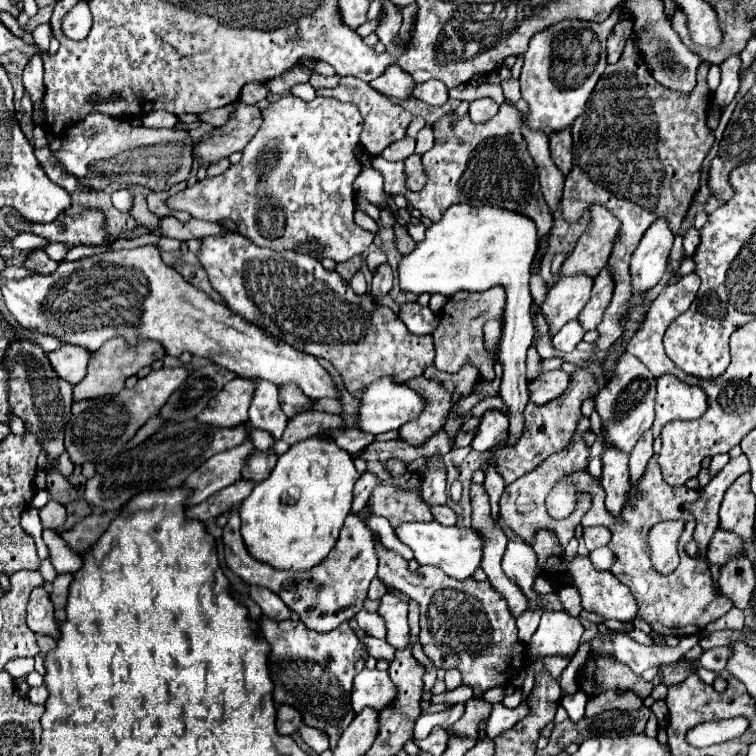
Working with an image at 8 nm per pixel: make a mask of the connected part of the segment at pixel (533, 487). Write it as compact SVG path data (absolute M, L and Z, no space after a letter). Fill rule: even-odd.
M581 418L579 428L577 428L577 432L575 432L571 444L569 444L563 452L559 452L559 454L547 458L545 464L541 464L541 468L535 468L533 472L521 476L521 478L515 480L513 484L509 484L509 486L505 488L505 492L501 494L501 500L499 500L499 512L501 512L503 520L505 520L505 522L513 528L513 532L515 532L519 538L523 538L527 544L533 540L533 534L535 534L539 528L551 528L551 530L555 530L559 542L561 542L563 546L567 546L567 542L575 536L575 528L579 526L583 514L589 510L589 506L591 506L591 498L589 498L587 494L579 496L579 502L577 502L575 512L573 512L569 518L565 518L565 520L555 520L555 518L551 518L551 516L547 514L547 508L545 508L545 496L549 494L549 490L555 486L555 482L557 482L561 476L571 474L573 470L587 468L589 446L585 446L585 442L581 440L583 432L587 432L587 430L591 430L591 422L589 422L589 418Z

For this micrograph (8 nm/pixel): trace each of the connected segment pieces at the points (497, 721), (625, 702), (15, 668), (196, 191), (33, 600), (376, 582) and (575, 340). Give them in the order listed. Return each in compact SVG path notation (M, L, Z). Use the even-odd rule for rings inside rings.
M523 700L517 708L513 708L513 710L509 710L509 708L505 708L501 702L497 702L497 704L493 704L493 712L491 712L491 716L489 716L489 724L487 724L487 736L489 738L495 738L495 736L499 736L501 734L501 730L507 730L507 728L511 728L511 726L515 726L521 718L525 718L529 714L529 704L527 704L527 700Z
M601 692L599 696L589 698L585 716L597 716L607 710L639 710L643 706L643 700L635 696L633 692Z
M13 658L5 664L5 672L11 676L11 678L19 678L19 676L25 676L33 670L33 658Z
M289 94L279 98L277 102L271 102L267 108L261 110L261 114L263 124L251 138L251 142L243 148L241 162L231 166L221 176L205 178L203 182L185 188L169 200L169 208L187 210L193 218L209 222L231 218L233 222L237 222L239 234L247 236L263 248L295 250L307 240L317 240L323 246L323 252L315 254L315 258L333 258L337 264L363 254L373 242L373 232L367 232L353 222L353 182L361 172L361 164L355 158L355 148L359 144L359 134L363 128L359 108L355 104L345 104L333 98L317 96L315 100L305 102Z
M37 586L31 592L27 604L27 626L35 634L45 634L51 638L59 638L59 626L53 614L53 602L49 600L49 592L45 586Z
M373 578L371 580L371 586L369 586L369 598L371 600L379 600L385 594L387 594L387 586L379 578Z
M571 320L553 336L553 346L557 352L571 352L581 342L583 334L585 330L581 328L581 324L577 320Z

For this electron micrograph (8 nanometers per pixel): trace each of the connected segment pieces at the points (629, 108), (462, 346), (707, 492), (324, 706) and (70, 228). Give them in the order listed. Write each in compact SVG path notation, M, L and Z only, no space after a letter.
M629 38L621 58L617 64L609 64L605 72L601 74L601 80L597 82L597 88L593 90L593 96L589 98L589 104L585 108L585 114L581 120L575 120L571 126L573 134L573 170L565 180L565 192L561 200L563 218L567 222L577 222L585 210L589 210L593 204L601 204L607 210L611 210L619 222L621 230L617 234L617 240L613 242L613 252L607 260L607 268L613 272L613 300L609 302L609 308L605 310L605 316L601 324L597 326L599 338L595 340L595 352L607 352L613 342L623 334L621 328L621 316L625 316L625 304L631 296L631 276L629 276L629 260L635 252L641 236L645 230L659 218L665 218L669 228L677 234L683 216L689 208L691 198L695 196L699 188L699 176L701 176L701 164L707 152L713 146L713 132L707 128L707 112L711 104L711 92L707 88L707 70L711 64L701 64L697 72L697 86L691 94L679 94L669 92L661 84L657 84L651 74L647 72L643 60L639 58L639 50L635 46L635 40Z
M489 288L485 292L467 292L467 294L465 292L457 292L457 294L453 294L445 302L443 310L439 312L439 326L433 332L433 338L435 338L435 366L439 370L443 370L443 372L455 374L463 366L463 362L471 360L479 368L481 376L485 376L487 380L493 380L495 378L495 370L491 366L491 356L485 350L485 344L481 340L483 338L483 324L487 320L493 320L493 318L503 318L503 312L505 312L505 290L503 288Z
M745 456L739 458L731 458L727 462L727 466L711 478L711 482L701 490L701 498L697 502L693 502L693 516L695 516L695 532L693 532L693 540L699 546L697 558L707 558L707 546L709 540L713 538L713 532L717 532L719 528L719 506L723 500L725 490L741 476L749 472L749 460L745 460Z
M261 616L257 636L271 646L269 676L275 684L273 700L277 704L295 706L307 726L327 732L331 748L335 748L337 736L341 736L355 716L349 706L349 694L353 676L365 668L365 646L347 624L337 626L333 632L313 632L311 628L305 628L301 620L275 622L267 616Z
M87 210L77 216L61 214L51 224L39 226L41 230L35 228L37 224L23 222L17 216L7 216L7 224L17 232L33 232L37 236L47 238L49 242L63 242L69 248L83 246L83 244L109 248L115 242L115 240L111 240L109 232L103 228L105 214L101 210Z

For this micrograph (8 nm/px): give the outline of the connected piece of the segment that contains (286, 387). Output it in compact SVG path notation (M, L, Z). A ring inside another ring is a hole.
M283 384L283 386L279 386L279 392L281 392L281 408L289 418L303 410L309 410L309 406L313 402L307 396L303 396L301 388L297 388L295 384Z

